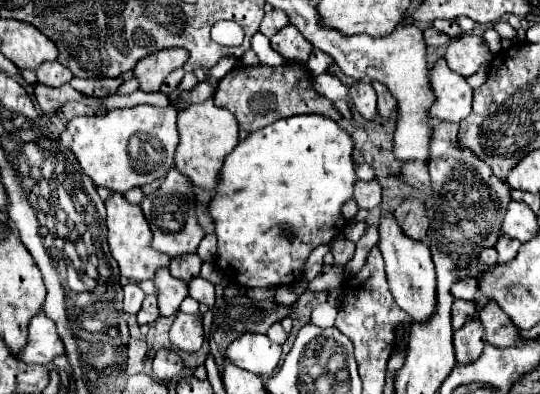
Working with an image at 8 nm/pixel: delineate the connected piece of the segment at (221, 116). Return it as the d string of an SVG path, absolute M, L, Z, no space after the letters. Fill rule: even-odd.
M205 101L201 105L185 105L185 109L177 109L177 129L179 145L175 149L175 167L193 185L213 191L217 187L217 173L223 165L225 155L229 155L239 143L237 121L233 113L215 107L213 101Z

